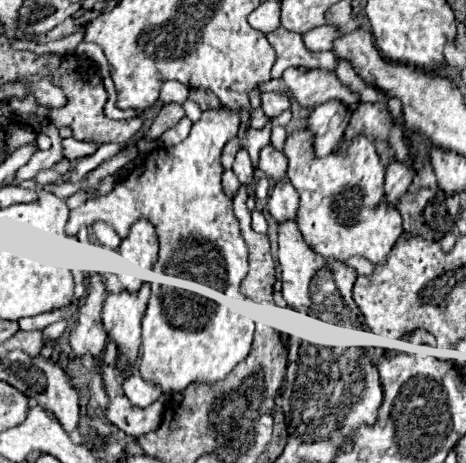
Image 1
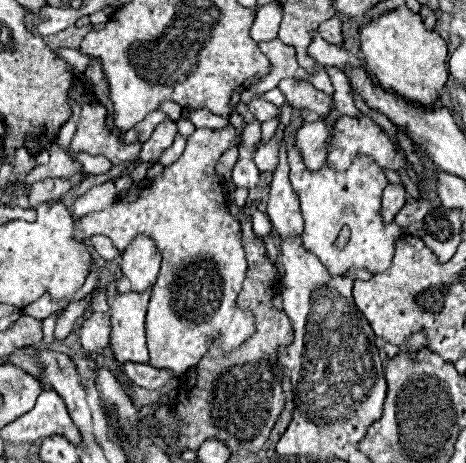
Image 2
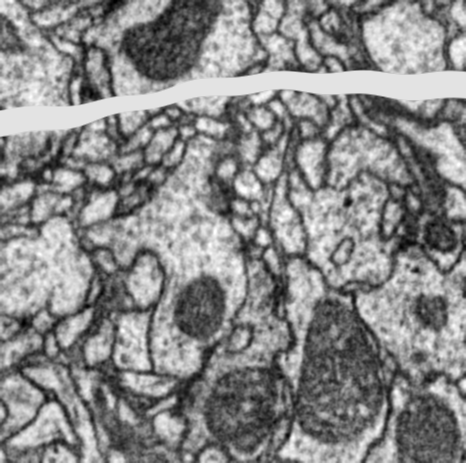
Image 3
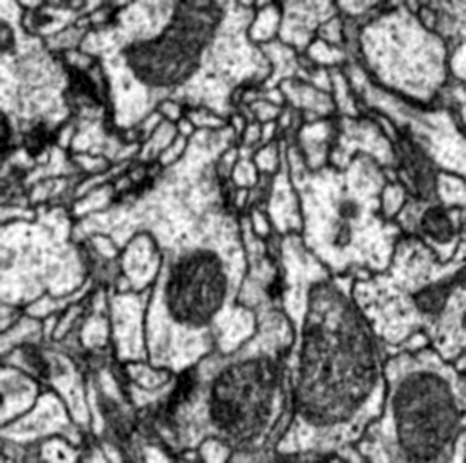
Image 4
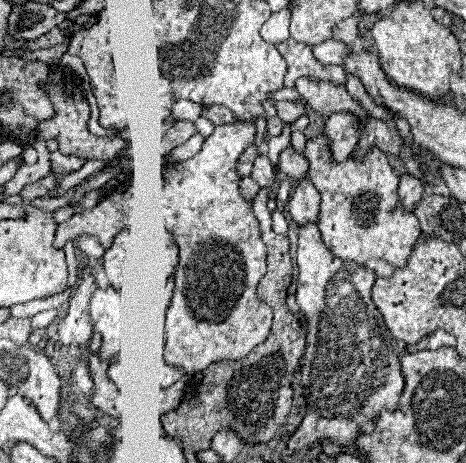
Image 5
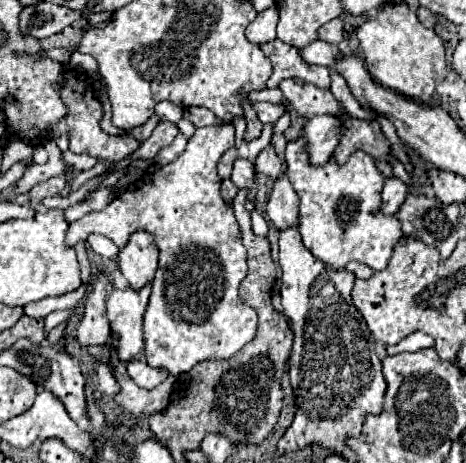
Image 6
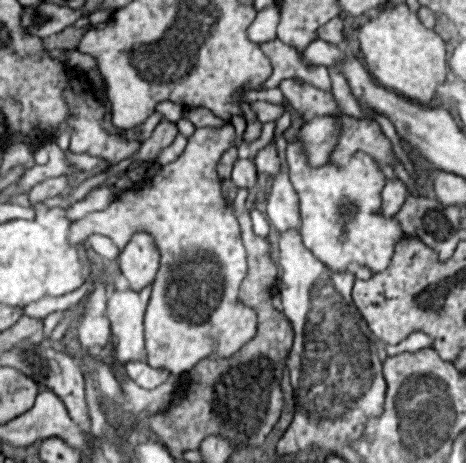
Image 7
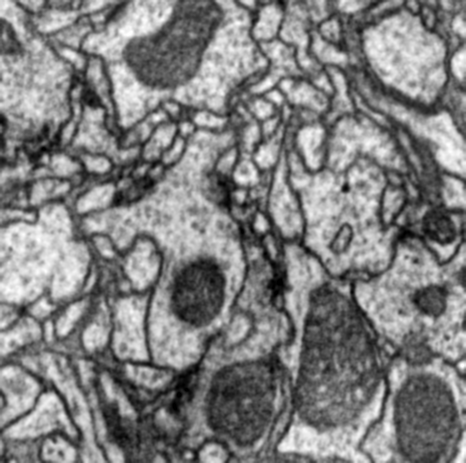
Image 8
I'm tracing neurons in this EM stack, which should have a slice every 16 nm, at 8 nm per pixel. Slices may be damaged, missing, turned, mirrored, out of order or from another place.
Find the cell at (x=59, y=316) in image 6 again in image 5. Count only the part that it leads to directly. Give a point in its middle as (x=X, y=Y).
(x=41, y=320)

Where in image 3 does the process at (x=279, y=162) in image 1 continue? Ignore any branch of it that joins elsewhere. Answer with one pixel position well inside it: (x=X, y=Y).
(x=270, y=165)

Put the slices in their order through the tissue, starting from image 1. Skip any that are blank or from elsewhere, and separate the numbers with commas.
1, 5, 6, 7, 4, 2, 8, 3

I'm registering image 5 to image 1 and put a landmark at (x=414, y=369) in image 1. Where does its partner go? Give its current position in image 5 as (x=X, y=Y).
(x=435, y=363)

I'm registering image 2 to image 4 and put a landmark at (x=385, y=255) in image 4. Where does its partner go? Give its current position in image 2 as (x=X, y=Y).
(x=385, y=255)

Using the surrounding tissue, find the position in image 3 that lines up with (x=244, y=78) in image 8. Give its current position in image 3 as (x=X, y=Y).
(x=243, y=70)

